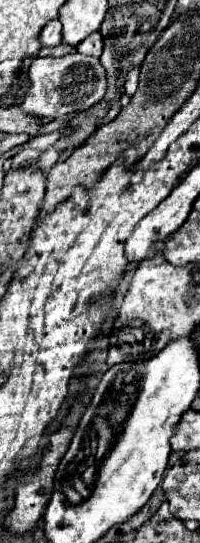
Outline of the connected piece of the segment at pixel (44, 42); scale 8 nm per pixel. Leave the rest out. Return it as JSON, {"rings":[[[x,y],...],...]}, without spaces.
{"rings":[[[51,20],[45,24],[45,28],[39,34],[41,46],[57,46],[61,44],[61,24],[59,20]]]}

